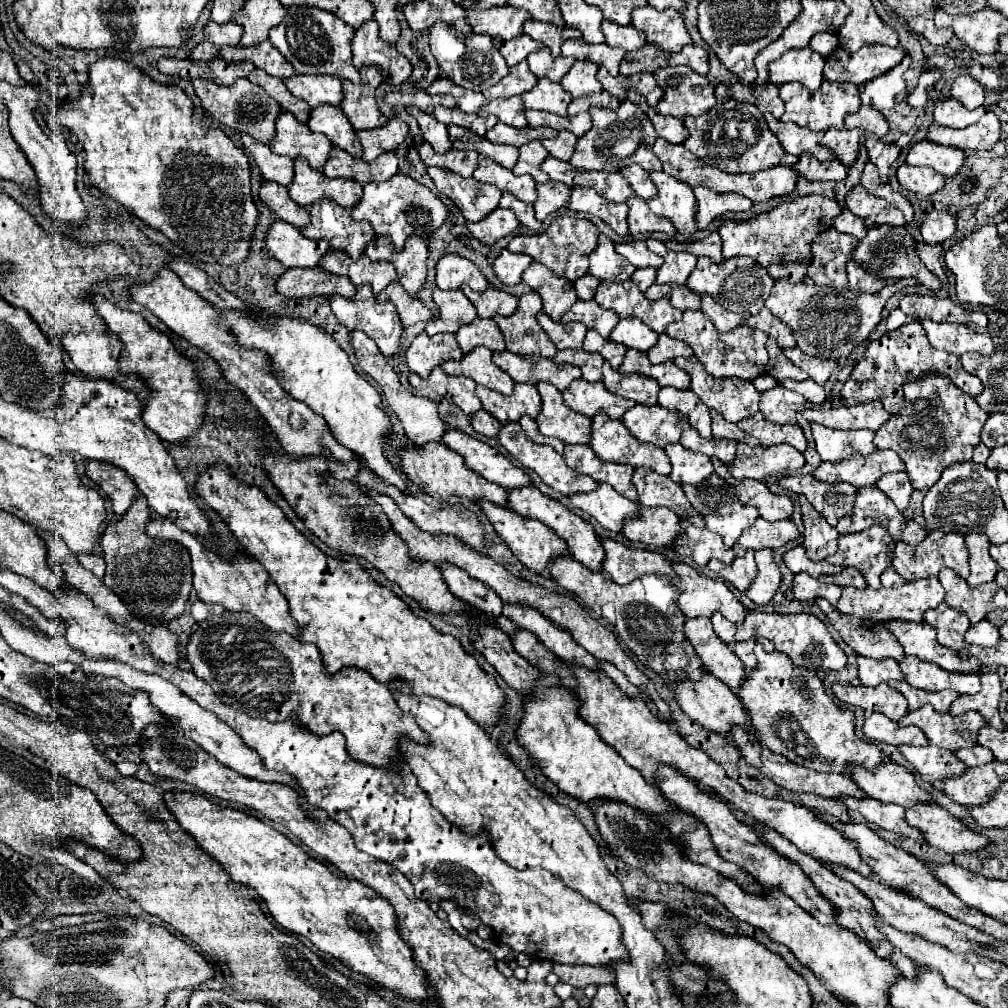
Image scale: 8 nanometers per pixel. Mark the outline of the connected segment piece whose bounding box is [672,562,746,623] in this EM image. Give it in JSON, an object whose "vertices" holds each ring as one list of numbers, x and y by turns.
{"vertices":[[672,563,672,568,677,574,676,579,672,579,672,584,678,587,680,595,676,601,676,607,684,613,686,619,694,619,694,617,712,617,712,613,720,611,728,621,740,623,746,617,746,609,744,605,734,597,734,593,728,589,728,585,720,579,712,579,706,577,702,573,698,573,693,567,683,563]]}

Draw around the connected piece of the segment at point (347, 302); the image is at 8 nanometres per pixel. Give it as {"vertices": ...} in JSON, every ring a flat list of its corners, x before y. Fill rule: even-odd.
{"vertices":[[368,285,358,287,358,289,356,289,356,295,350,297,350,299,340,297,340,295,332,295,332,297,328,297,328,301,330,301,330,307,332,307,334,315,338,317,338,321,340,321,346,329,350,329,350,331,354,331,354,329,364,331,368,337,372,337,372,339,376,341,378,349,380,349,386,357,390,357,390,355,394,355,394,353,398,351,398,341,400,341,400,335,402,335,402,323,400,323,400,319,396,317,396,311,392,309,390,303,384,303,384,305,382,305,382,303,378,303,378,301,374,299,372,289,370,289]]}

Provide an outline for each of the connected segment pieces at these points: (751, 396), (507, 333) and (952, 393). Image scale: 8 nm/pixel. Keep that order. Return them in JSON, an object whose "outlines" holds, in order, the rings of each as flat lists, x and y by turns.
{"outlines":[[[694,355,688,357,688,359,678,357,678,359,674,359,674,363,676,363,678,367,682,367,682,369,690,375,690,389,692,389,710,409,716,409,726,421,738,423,740,419,752,417,752,415,758,411,760,393,758,393,758,389,754,387,752,381,746,381,746,379,740,379,740,377,716,379,716,377,712,377,712,375,708,375,708,373,704,371,704,365,702,365]],[[530,291,518,299,518,309,510,317,496,315,500,331,506,339,506,349,520,355,538,353,542,357,554,357,556,349,548,335,540,329,536,321,536,313,542,309,540,295]],[[944,375,922,377,920,381,904,385,903,390,905,401,931,398,930,405,914,415,892,415,876,431,874,445,878,449,894,449,906,465,912,487,922,491,930,489,946,467,952,463,968,461,972,457,974,447,980,443,980,431,988,419,988,413,976,405,974,397,960,391]]]}

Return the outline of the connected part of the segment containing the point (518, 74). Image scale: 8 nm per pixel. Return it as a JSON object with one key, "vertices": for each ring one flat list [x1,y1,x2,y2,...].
{"vertices":[[522,61,520,65,514,65,510,67,508,75,498,81,496,85,488,87,484,91,484,97,486,99,498,99,498,97,512,97,512,95,522,95,524,91,532,89,536,85,536,75,532,75,532,71,528,69,528,63]]}

